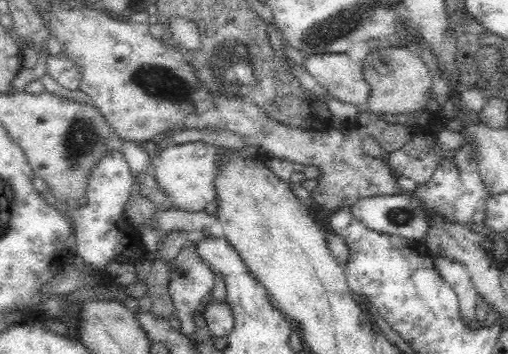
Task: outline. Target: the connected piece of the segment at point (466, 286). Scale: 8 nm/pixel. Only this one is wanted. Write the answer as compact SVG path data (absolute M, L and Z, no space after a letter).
M435 255L434 266L441 275L442 280L453 288L457 294L461 318L469 325L476 319L478 292L469 277L467 270L457 262L442 255Z

